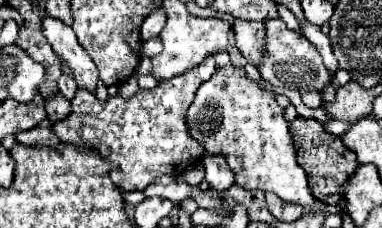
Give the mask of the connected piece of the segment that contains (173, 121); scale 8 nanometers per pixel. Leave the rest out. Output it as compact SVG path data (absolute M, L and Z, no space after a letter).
M208 56L208 60L184 72L184 76L160 80L154 90L138 90L128 100L112 96L106 102L100 102L94 92L78 90L72 98L70 116L56 122L52 130L62 142L100 148L98 152L112 160L110 178L122 192L144 190L158 176L176 176L180 170L200 162L204 148L186 132L186 110L194 100L196 88L208 80L214 70L216 60L214 56Z

